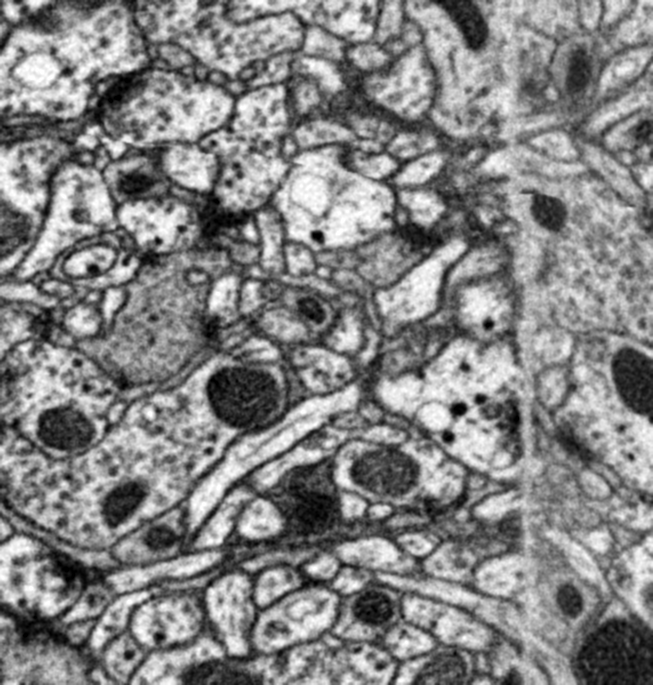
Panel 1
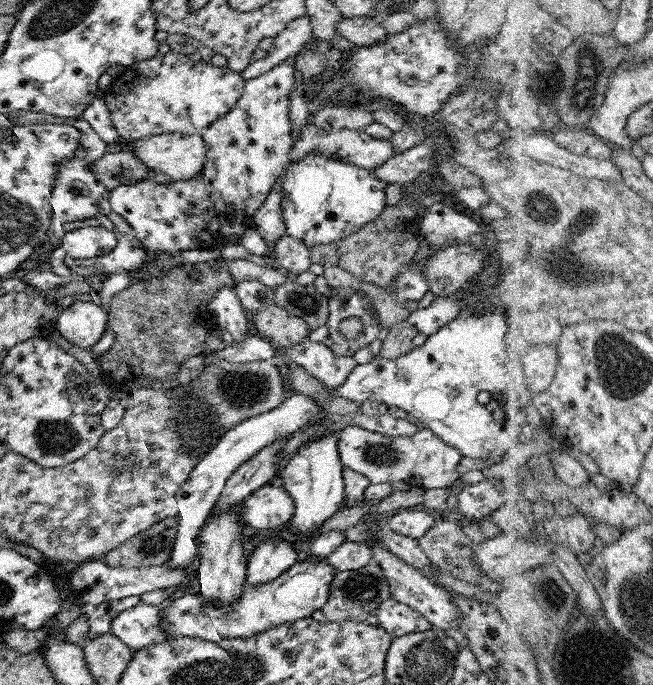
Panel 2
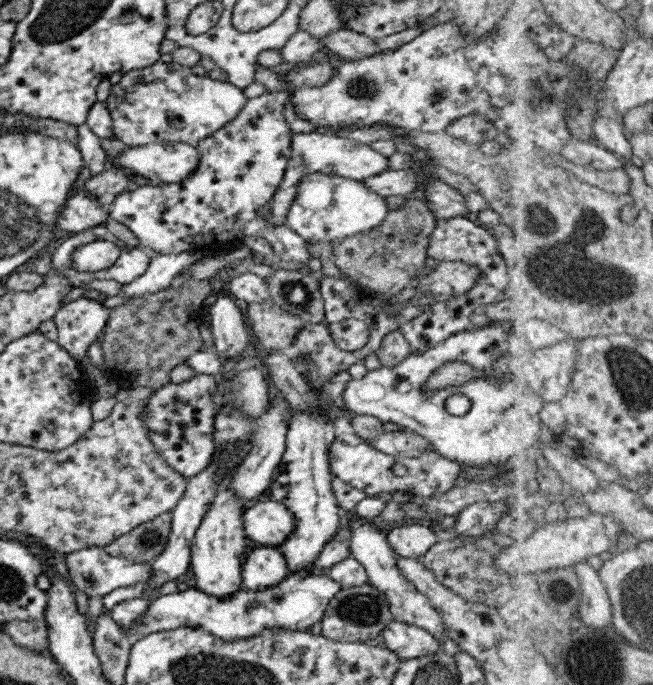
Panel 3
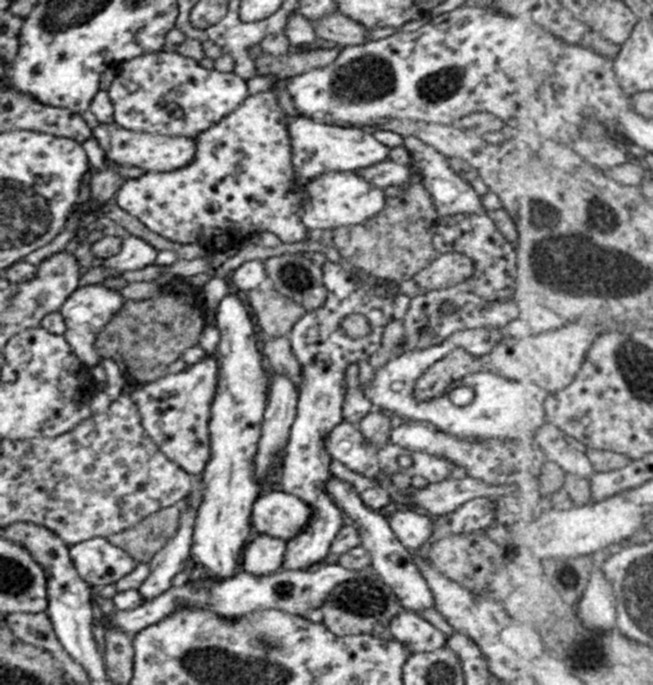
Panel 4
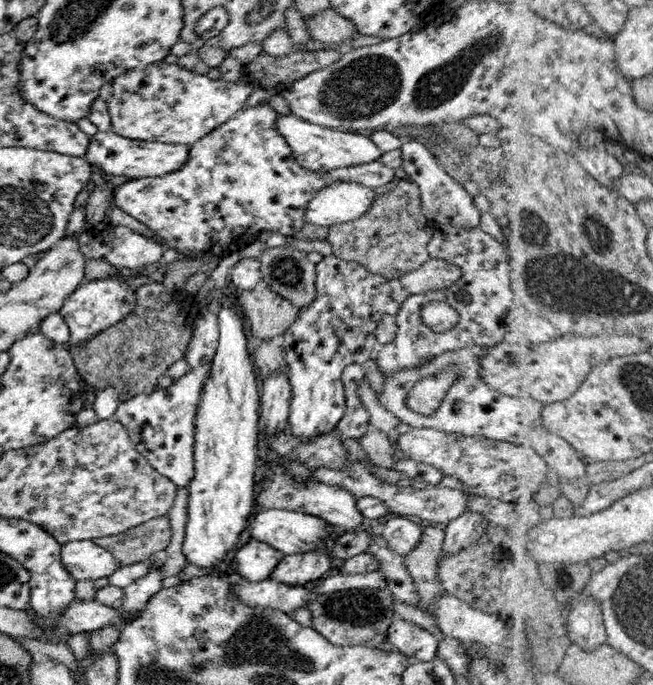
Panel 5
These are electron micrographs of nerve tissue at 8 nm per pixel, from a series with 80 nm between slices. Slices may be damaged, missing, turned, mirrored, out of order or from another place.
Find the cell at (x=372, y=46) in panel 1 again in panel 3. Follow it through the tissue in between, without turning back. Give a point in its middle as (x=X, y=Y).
(x=348, y=45)

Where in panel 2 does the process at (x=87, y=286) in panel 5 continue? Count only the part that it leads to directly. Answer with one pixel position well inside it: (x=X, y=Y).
(x=82, y=324)

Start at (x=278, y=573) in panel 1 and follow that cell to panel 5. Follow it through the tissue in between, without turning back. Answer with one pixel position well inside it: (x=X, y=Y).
(x=255, y=562)

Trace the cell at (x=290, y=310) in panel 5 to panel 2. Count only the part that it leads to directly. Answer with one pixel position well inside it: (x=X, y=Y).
(x=282, y=329)

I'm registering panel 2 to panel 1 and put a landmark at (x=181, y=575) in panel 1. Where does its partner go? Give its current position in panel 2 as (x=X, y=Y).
(x=176, y=580)

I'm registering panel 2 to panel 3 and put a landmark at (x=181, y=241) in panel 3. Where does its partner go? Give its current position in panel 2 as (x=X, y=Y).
(x=183, y=239)

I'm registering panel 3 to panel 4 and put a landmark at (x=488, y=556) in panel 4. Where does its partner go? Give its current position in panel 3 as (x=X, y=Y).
(x=483, y=565)

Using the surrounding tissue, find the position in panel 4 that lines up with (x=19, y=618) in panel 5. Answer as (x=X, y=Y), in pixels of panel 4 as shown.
(x=37, y=624)

